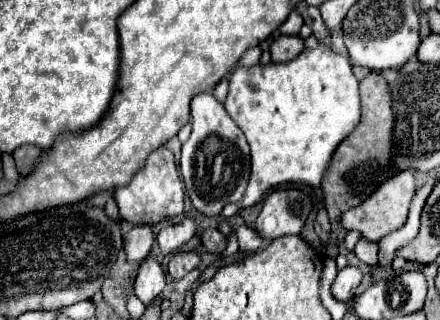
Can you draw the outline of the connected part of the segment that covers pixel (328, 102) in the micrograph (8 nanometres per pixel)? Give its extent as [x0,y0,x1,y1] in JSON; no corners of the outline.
[222,43,360,217]

